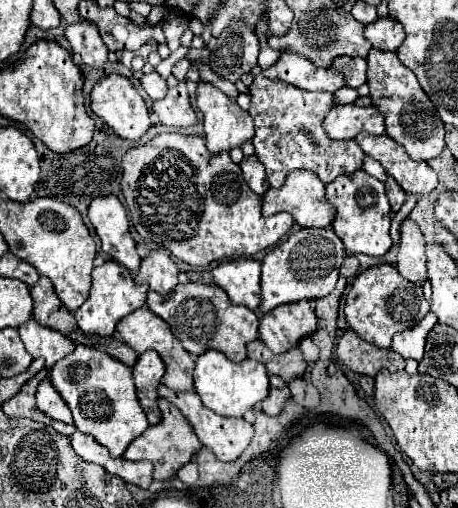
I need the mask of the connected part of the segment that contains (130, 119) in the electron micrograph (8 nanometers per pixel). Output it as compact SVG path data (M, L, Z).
M109 73L105 75L103 79L99 79L95 85L93 85L93 91L91 91L91 111L101 117L119 137L123 139L141 139L151 121L149 121L149 111L147 111L147 105L143 101L143 97L135 91L135 87L131 85L131 81L123 75L117 75L117 73Z

